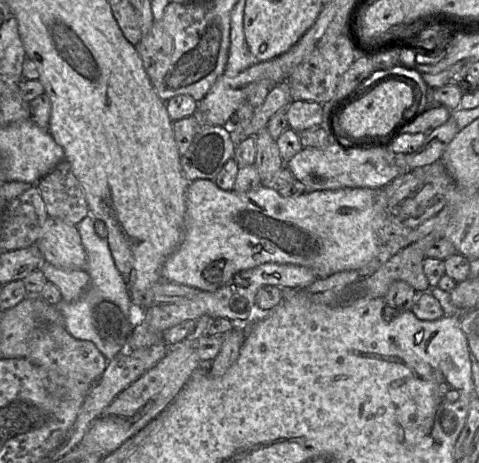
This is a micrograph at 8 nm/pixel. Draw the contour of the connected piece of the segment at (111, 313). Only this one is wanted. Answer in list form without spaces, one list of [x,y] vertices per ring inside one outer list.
[[[102,301],[94,310],[94,324],[101,338],[109,342],[127,342],[132,331],[128,319],[112,302]]]

